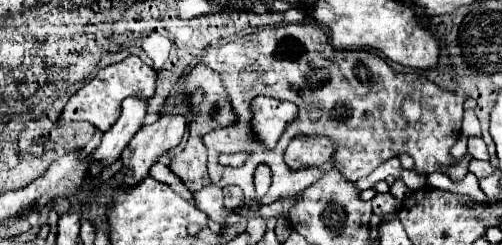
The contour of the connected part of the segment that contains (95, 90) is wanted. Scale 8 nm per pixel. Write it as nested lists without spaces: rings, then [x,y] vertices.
[[[130,55],[120,63],[114,63],[114,65],[100,69],[98,75],[88,85],[84,85],[74,97],[70,97],[70,101],[66,103],[66,107],[60,115],[60,123],[90,121],[96,129],[108,131],[116,123],[116,117],[120,115],[122,99],[128,95],[152,97],[154,85],[156,85],[156,71],[152,67],[148,67],[140,57]]]

